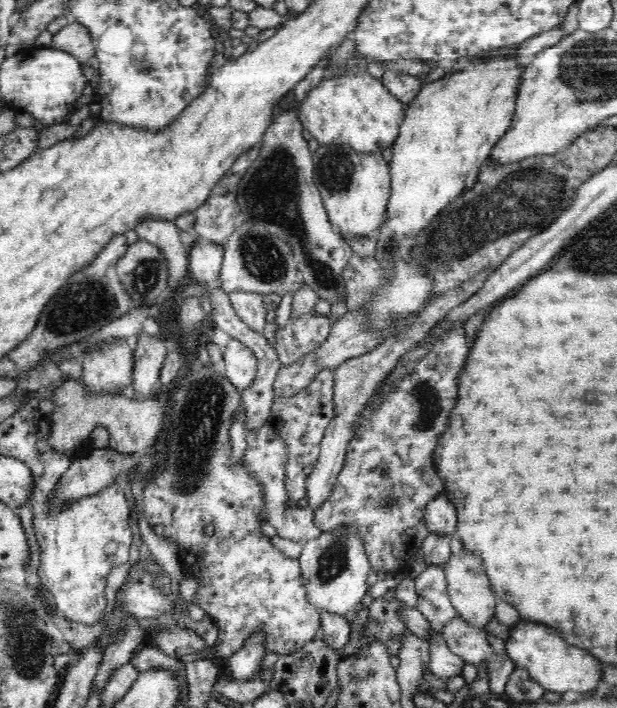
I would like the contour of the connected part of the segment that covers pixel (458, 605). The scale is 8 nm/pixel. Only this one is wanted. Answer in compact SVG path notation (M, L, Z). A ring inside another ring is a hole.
M458 546L456 552L444 564L444 570L446 570L446 580L448 580L448 592L450 592L452 604L458 610L460 618L464 618L468 624L484 628L494 614L494 606L498 598L494 590L490 588L490 578L486 574L486 568L482 566L480 554L474 554L472 550L464 550Z

